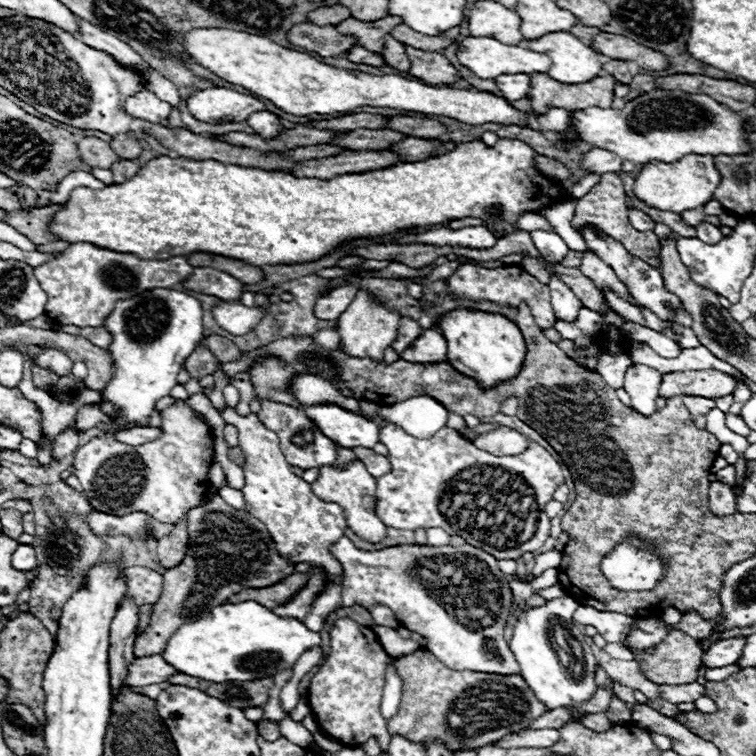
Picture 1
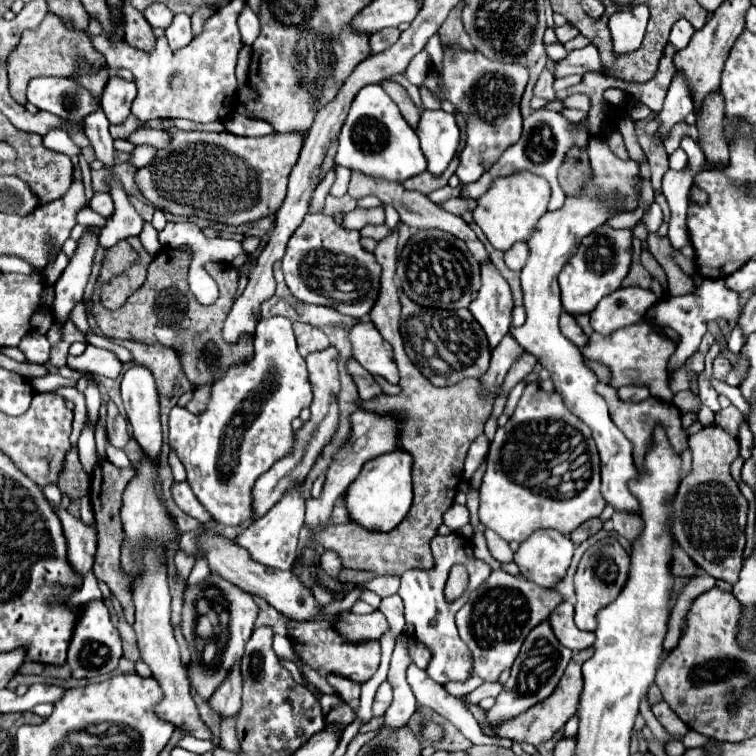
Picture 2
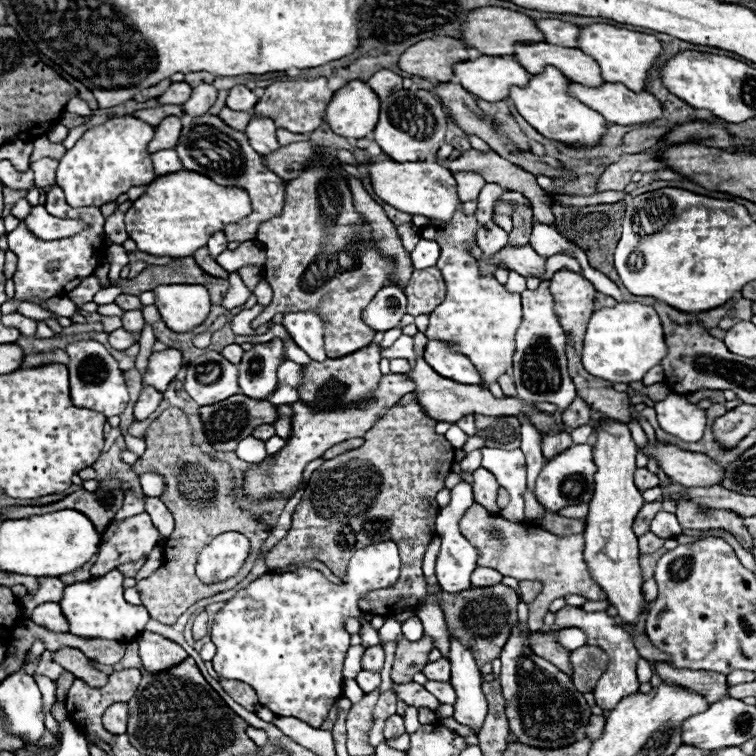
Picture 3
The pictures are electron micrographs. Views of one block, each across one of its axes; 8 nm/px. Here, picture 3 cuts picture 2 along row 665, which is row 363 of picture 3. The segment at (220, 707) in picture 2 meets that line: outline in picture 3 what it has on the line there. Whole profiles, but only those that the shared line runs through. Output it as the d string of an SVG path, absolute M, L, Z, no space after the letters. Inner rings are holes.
M228 344L228 346L222 350L222 356L224 356L226 360L234 362L234 364L240 364L242 354L244 354L244 350L242 350L240 344Z

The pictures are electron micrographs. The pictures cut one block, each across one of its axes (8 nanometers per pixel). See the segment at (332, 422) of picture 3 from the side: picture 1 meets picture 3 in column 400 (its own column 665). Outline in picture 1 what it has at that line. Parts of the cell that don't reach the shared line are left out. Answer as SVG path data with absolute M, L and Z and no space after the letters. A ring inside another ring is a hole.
M686 370L662 376L660 396L710 396L722 398L736 390L736 380L718 370Z

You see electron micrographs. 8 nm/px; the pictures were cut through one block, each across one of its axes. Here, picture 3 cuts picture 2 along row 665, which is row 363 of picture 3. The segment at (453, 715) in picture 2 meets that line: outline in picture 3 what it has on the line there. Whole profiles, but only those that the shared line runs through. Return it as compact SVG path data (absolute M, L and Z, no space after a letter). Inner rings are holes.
M402 334L394 344L392 344L392 348L382 348L382 356L384 358L396 358L396 356L404 356L404 358L408 358L410 360L410 364L414 364L416 362L416 354L414 354L414 344L412 344L412 338L410 336L406 336L406 334Z

